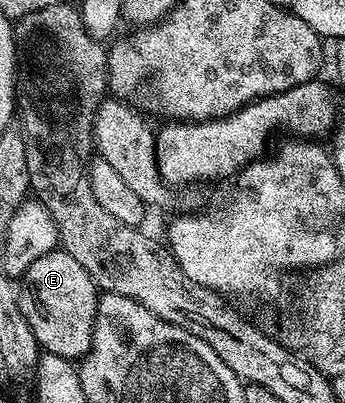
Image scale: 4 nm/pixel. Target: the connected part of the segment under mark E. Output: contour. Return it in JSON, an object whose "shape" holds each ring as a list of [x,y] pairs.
{"shape":[[[64,248],[47,252],[31,264],[19,282],[19,308],[35,332],[42,351],[64,360],[80,360],[89,353],[93,343],[93,325],[97,315],[99,291],[92,276]]]}

